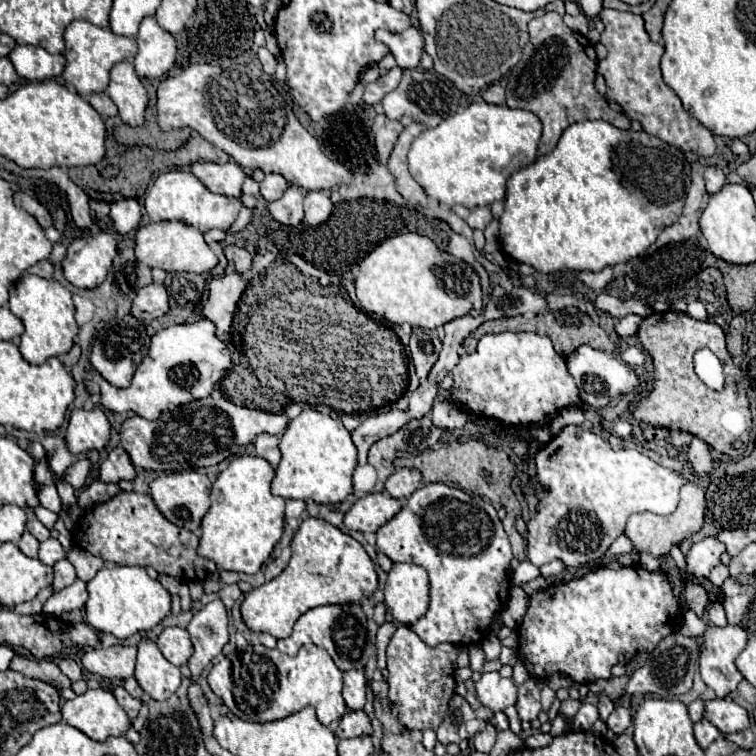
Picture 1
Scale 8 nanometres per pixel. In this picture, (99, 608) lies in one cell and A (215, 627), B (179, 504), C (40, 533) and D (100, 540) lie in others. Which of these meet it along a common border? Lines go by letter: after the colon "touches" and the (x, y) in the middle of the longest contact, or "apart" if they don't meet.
A: apart
B: apart
C: apart
D: touches (126, 564)

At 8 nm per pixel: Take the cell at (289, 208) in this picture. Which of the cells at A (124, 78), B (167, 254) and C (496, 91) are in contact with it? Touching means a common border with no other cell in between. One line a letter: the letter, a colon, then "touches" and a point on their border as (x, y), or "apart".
A: apart
B: apart
C: apart

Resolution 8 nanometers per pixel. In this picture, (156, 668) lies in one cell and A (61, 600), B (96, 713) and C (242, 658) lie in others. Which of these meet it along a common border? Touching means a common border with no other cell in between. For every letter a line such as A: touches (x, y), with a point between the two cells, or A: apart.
A: apart
B: apart
C: apart

